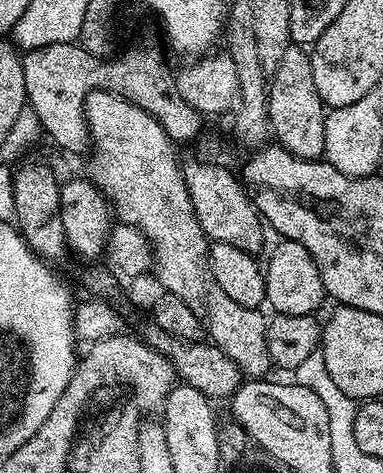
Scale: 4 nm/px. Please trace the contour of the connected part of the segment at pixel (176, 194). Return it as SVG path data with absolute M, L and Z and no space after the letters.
M91 91L87 95L87 99L84 100L84 117L87 119L88 133L91 134L91 146L93 150L90 152L89 158L91 160L87 163L87 172L85 172L85 178L88 183L94 185L96 189L102 191L112 212L114 218L118 220L120 224L136 227L145 238L151 243L153 248L153 275L159 278L159 283L163 286L162 290L169 295L176 295L179 300L185 305L189 305L194 308L197 301L195 298L203 291L203 311L201 309L195 311L197 321L203 327L204 336L215 346L219 347L225 353L225 357L229 357L236 365L239 366L240 372L244 376L251 379L262 379L268 373L267 370L272 370L273 364L269 357L269 349L267 348L267 325L268 320L263 319L263 311L259 309L252 309L245 305L237 305L237 301L232 301L228 295L221 290L221 285L217 285L217 281L213 278L213 273L209 270L205 270L205 236L201 225L197 221L197 213L193 213L193 205L191 204L191 198L189 197L189 189L185 185L183 180L183 167L181 163L175 160L176 148L173 146L173 142L170 137L165 133L165 129L158 123L157 119L146 112L145 109L139 108L135 104L131 104L130 101L121 98L119 95L113 95L107 91Z

